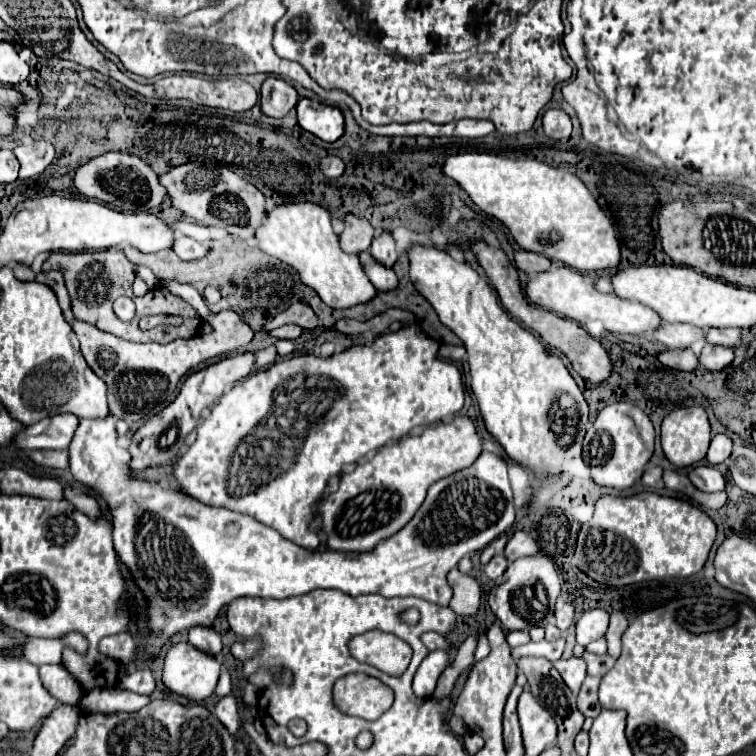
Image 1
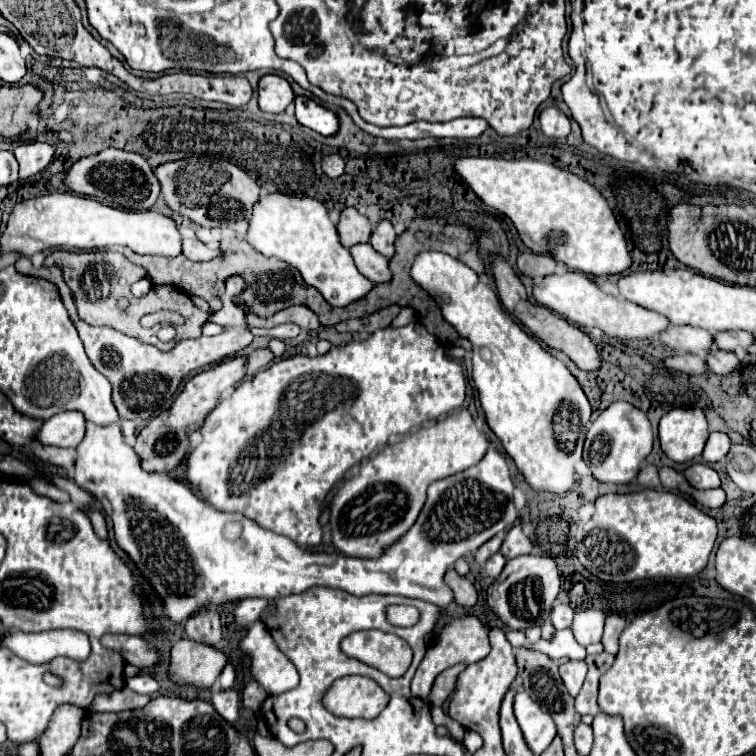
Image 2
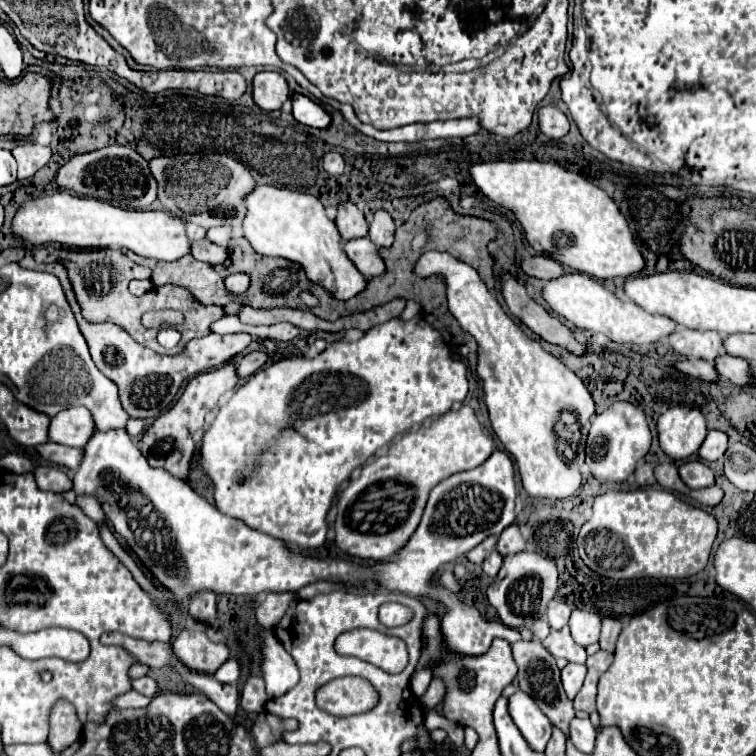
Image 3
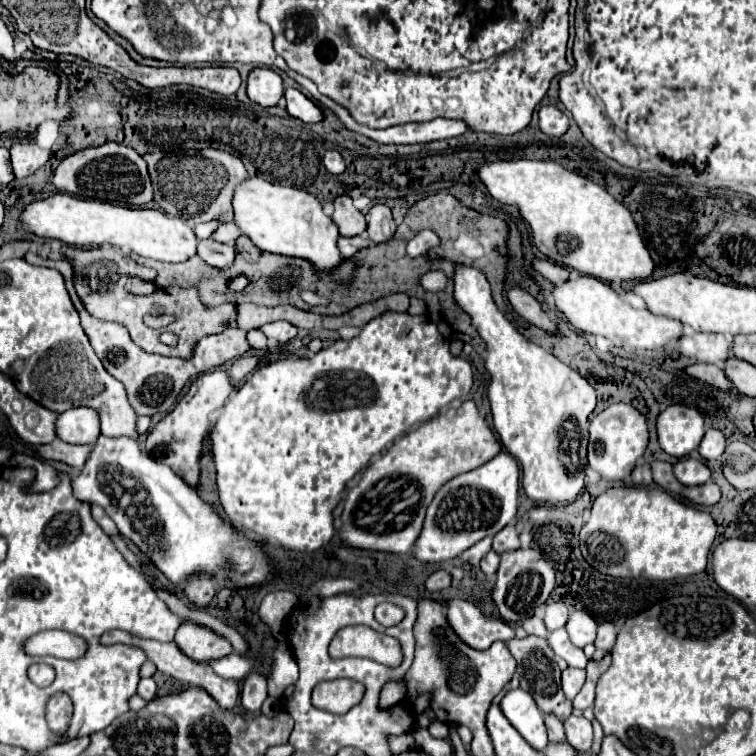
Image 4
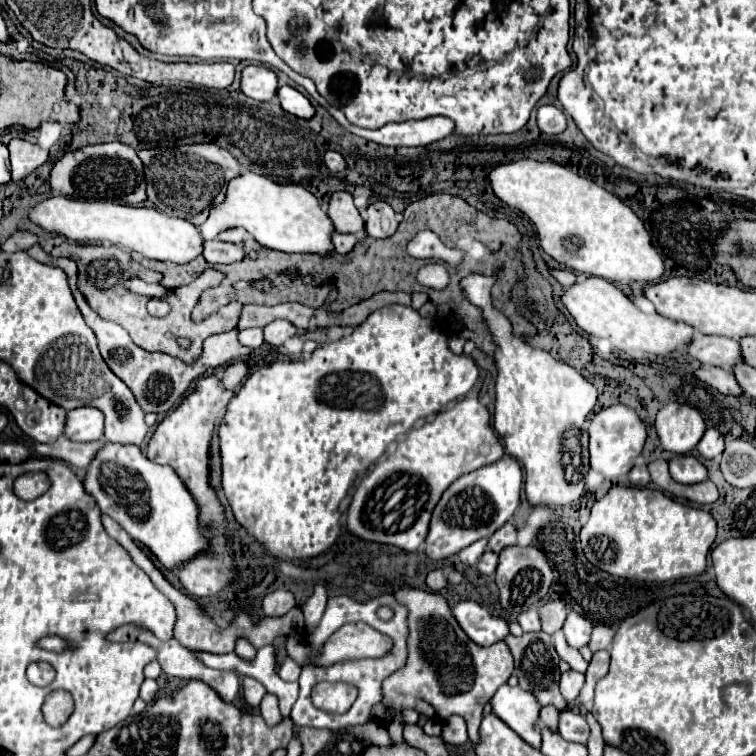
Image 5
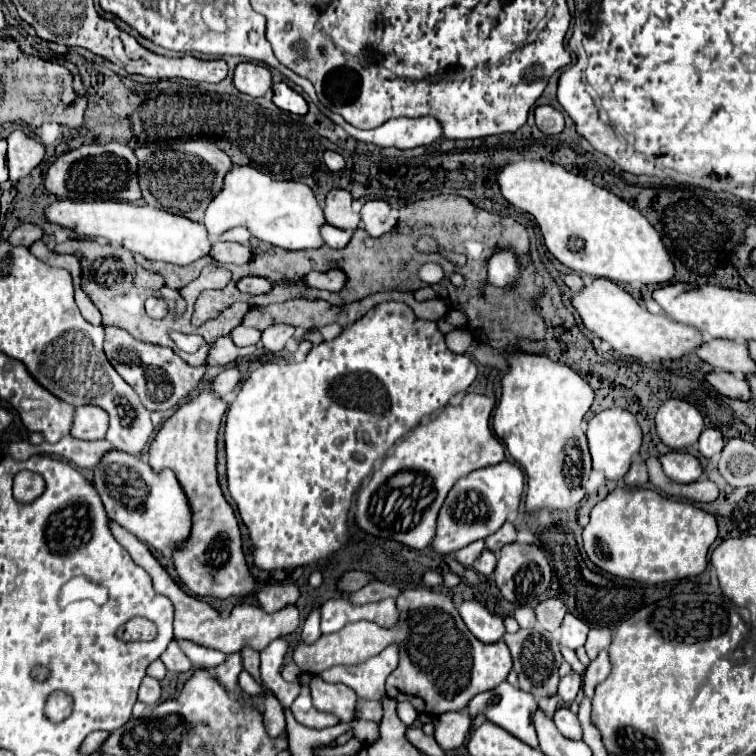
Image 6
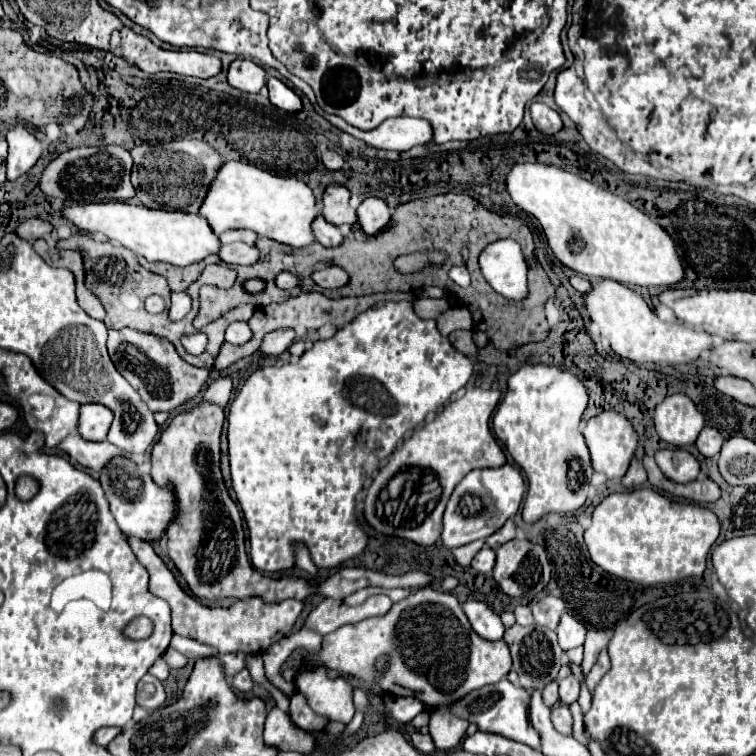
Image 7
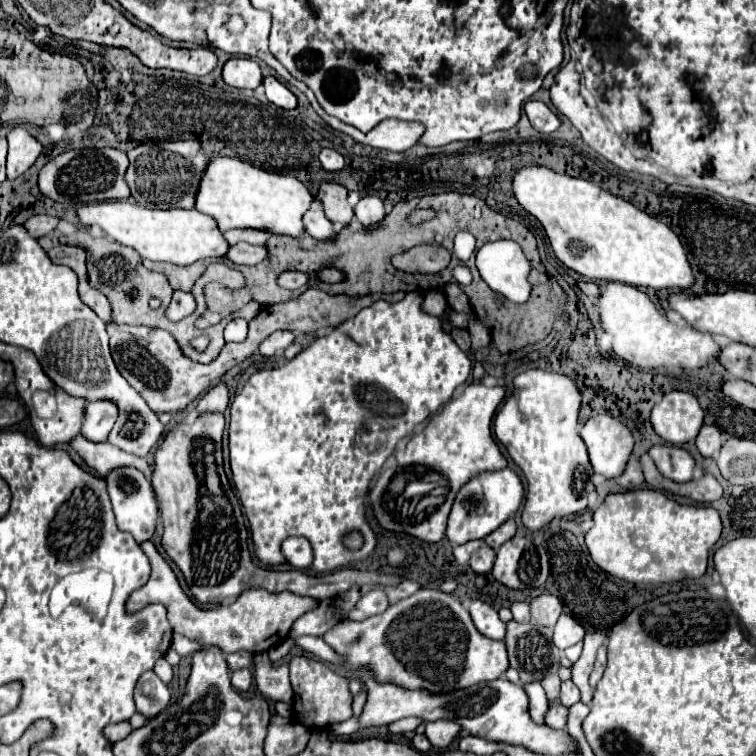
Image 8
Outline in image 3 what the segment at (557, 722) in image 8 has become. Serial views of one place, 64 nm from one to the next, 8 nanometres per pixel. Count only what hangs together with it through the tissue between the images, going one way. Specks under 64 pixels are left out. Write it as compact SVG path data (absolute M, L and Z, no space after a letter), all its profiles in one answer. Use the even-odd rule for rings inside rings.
M582 718L572 720L570 740L572 740L572 744L574 744L580 752L590 754L592 748L594 748L594 740L596 740L596 730L594 730L594 726L590 724L590 720L582 720Z

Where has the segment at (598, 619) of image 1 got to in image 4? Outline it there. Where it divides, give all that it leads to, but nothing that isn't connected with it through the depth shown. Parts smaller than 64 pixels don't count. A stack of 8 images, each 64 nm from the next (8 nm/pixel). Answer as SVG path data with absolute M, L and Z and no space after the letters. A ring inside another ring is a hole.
M576 610L570 614L570 620L566 624L566 630L570 634L570 640L574 646L584 648L586 644L592 644L596 640L598 622L584 610Z

